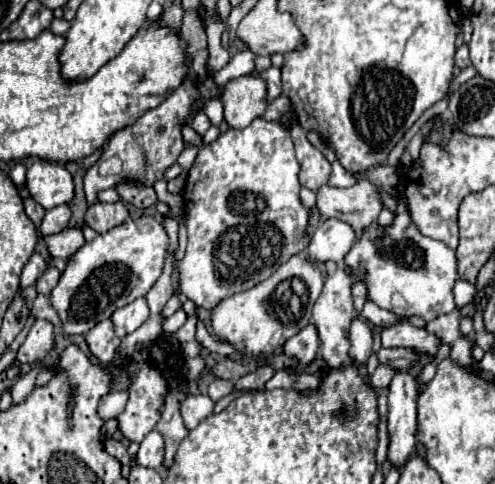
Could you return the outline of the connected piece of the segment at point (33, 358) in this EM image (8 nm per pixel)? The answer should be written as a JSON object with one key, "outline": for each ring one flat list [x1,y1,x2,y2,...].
{"outline":[[36,320,32,330,28,332,24,344,18,348,16,362,20,364,36,364,42,362,44,356,54,350,56,346,56,334,54,326,48,320]]}

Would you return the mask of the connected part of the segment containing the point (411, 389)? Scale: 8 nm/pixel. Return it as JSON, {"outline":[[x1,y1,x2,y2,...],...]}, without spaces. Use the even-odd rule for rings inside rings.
{"outline":[[398,370,388,394,388,462,394,468,402,468,416,450,416,398,414,376]]}

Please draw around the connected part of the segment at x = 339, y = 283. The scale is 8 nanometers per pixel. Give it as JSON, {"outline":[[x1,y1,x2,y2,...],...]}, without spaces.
{"outline":[[342,268,336,270,336,274,326,278,324,290,322,290,322,294,312,310,312,324,316,326,318,338,320,338,320,356,326,360,326,364,330,368,338,368,340,364,350,362,350,358,348,358,348,348,350,348,348,328,350,328,350,322,354,318,350,288,352,288,352,276]]}

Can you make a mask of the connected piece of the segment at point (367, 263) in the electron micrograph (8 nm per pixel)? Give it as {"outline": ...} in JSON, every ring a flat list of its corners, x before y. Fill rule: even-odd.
{"outline":[[398,196,396,216,390,226,378,226,376,222,364,228,362,236,354,242,344,262,360,274,368,288,368,300,380,308,392,310,398,316,422,316,426,322,440,314,448,314,456,308,452,286,458,278,454,250,444,242,422,236,416,224,408,216,404,196]]}

